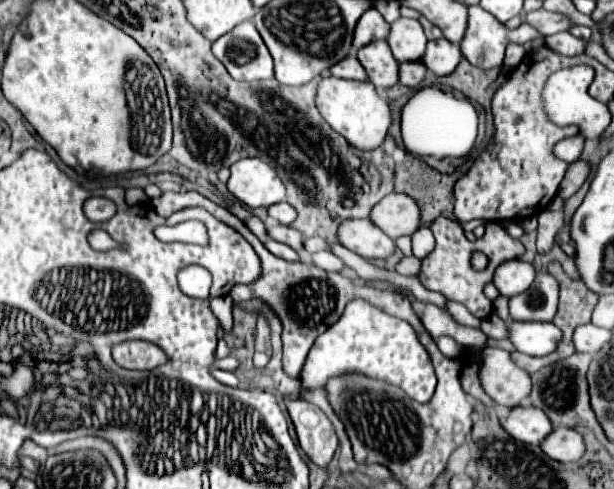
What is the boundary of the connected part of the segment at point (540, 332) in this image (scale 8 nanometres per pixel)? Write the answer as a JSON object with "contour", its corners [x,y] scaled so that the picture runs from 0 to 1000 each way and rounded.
{"contour":[[[832,656],[829,661],[829,697],[836,710],[855,726],[881,730],[907,714],[914,697],[914,677],[901,661],[871,661],[871,656]]]}

